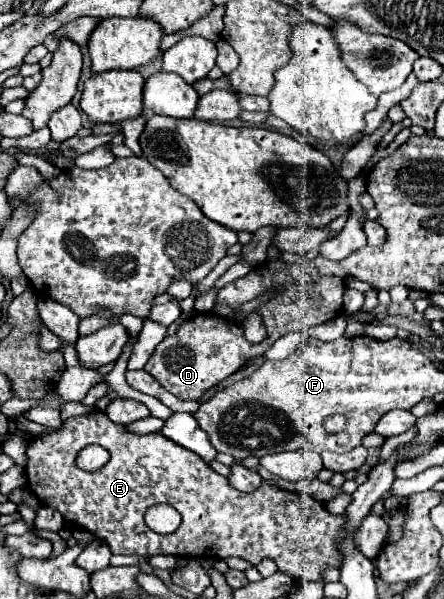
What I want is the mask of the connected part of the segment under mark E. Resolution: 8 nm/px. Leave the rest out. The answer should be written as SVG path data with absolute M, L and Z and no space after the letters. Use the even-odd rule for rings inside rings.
M104 412L96 416L76 416L68 418L64 426L52 436L34 438L28 446L28 466L26 476L32 492L40 498L42 504L56 508L66 520L76 522L96 538L104 540L112 554L138 554L138 556L154 556L154 554L172 554L184 558L228 558L238 556L246 562L258 566L262 558L270 558L278 564L278 570L290 574L298 582L320 582L326 568L340 568L340 548L338 540L344 536L352 536L356 548L368 558L374 560L378 552L386 544L388 526L378 514L368 514L354 534L346 530L346 514L330 514L326 506L312 498L310 494L280 490L268 486L266 482L254 494L242 494L226 482L224 476L216 474L198 454L190 450L182 450L162 434L128 434L124 426L110 422ZM90 444L100 444L110 452L110 460L94 472L84 472L76 466L76 456L82 448ZM152 504L170 504L180 516L182 524L172 534L156 534L144 522L144 512Z

